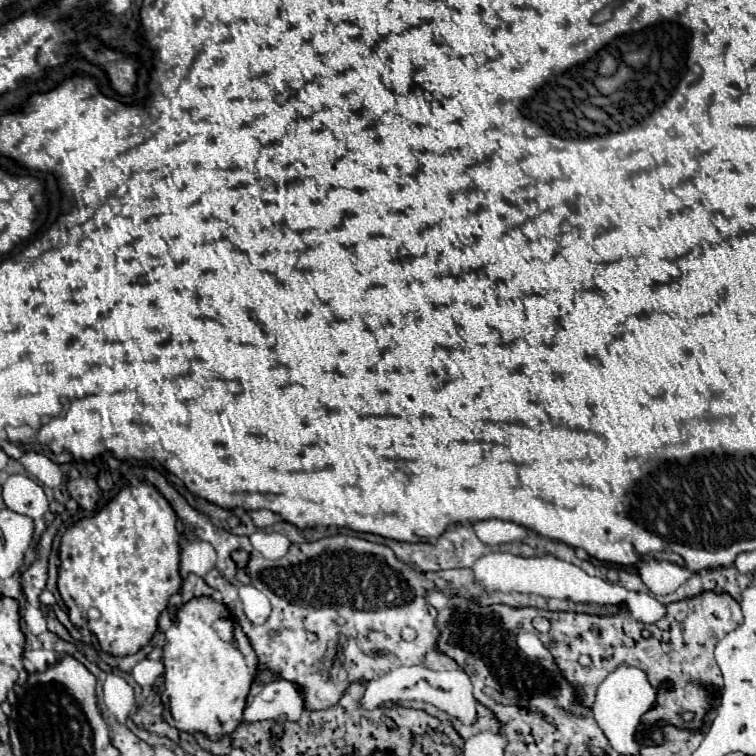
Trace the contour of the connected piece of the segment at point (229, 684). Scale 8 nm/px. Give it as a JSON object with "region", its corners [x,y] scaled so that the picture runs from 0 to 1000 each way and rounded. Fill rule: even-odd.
{"region":[[[280,791],[246,796],[220,833],[214,876],[222,939],[238,968],[265,968],[278,979],[291,979],[320,955],[341,873],[320,831],[307,820],[294,796]]]}

